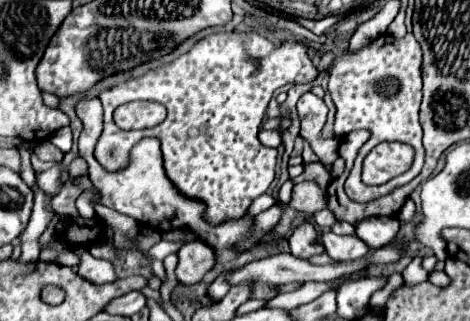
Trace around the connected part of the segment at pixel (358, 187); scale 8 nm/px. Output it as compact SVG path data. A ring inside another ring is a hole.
M384 33L378 39L374 39L368 47L360 49L358 53L354 53L354 55L344 53L330 69L328 91L330 91L332 101L336 105L334 135L336 137L344 137L354 129L366 129L366 131L372 133L370 139L359 150L350 175L348 175L348 179L344 183L346 195L356 203L372 203L372 201L388 195L396 187L402 187L408 181L412 181L422 169L424 149L422 149L422 127L418 123L418 109L420 109L420 103L422 103L420 63L422 63L422 51L420 51L420 45L418 45L418 41L414 39L412 33L406 33L406 37L402 37L398 41L392 35ZM384 75L390 75L390 77L400 81L398 95L394 95L390 99L378 95L376 89L374 89L374 83ZM406 81L408 81L408 85L406 85ZM382 141L400 141L400 143L412 145L414 151L416 151L414 163L404 175L399 175L385 184L379 186L364 185L361 179L362 161L364 161L364 157L368 155L370 149L376 147Z

